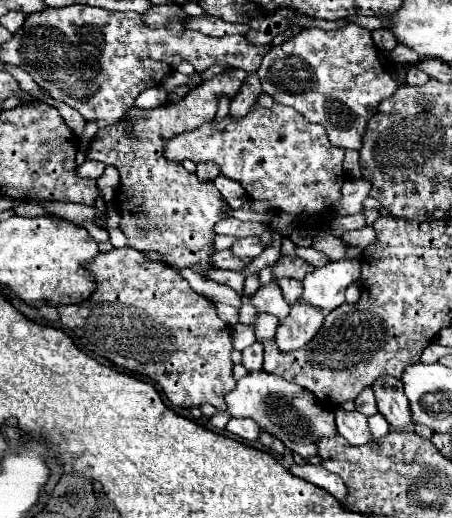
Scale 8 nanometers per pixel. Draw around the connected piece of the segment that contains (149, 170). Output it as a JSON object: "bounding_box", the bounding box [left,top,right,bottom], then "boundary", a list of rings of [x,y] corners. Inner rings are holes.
{"bounding_box":[87,69,247,273],"boundary":[[[241,69],[215,75],[213,79],[197,85],[179,103],[165,103],[149,111],[129,109],[125,117],[133,123],[131,133],[125,131],[123,123],[97,133],[87,157],[117,167],[121,183],[115,191],[115,203],[121,215],[121,231],[133,249],[157,251],[173,269],[191,267],[197,273],[203,273],[205,267],[211,267],[209,257],[215,251],[211,245],[215,233],[211,233],[211,229],[215,221],[225,219],[225,203],[211,181],[201,183],[197,175],[185,171],[183,165],[169,163],[163,157],[163,143],[177,133],[199,127],[203,121],[211,121],[217,113],[217,97],[223,93],[235,97],[245,77],[247,73]]]}

